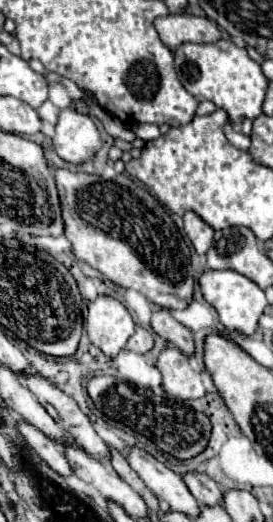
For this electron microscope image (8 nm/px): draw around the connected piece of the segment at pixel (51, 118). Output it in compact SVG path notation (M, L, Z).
M45 101L39 109L37 109L39 117L47 123L47 125L55 125L57 123L57 117L59 117L59 109L51 103L51 101Z

